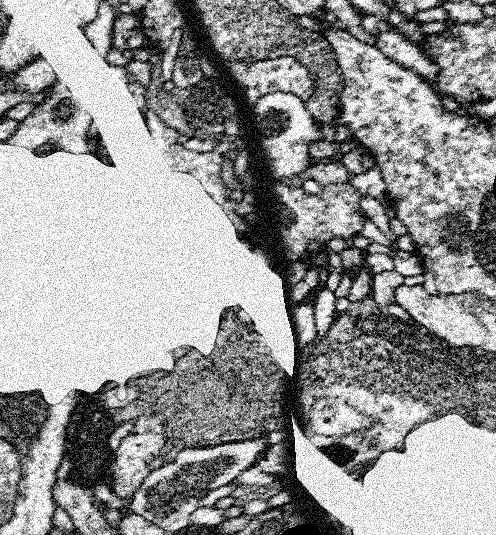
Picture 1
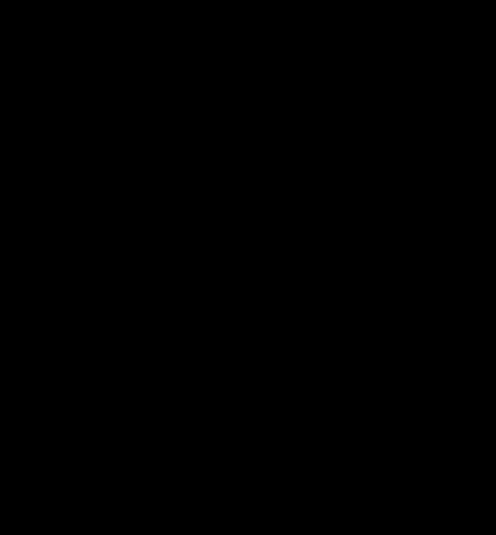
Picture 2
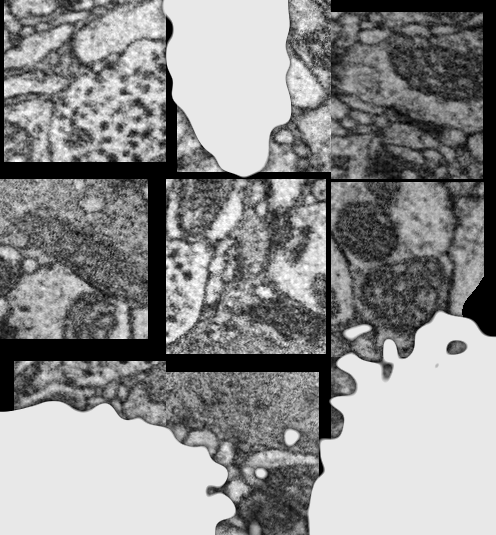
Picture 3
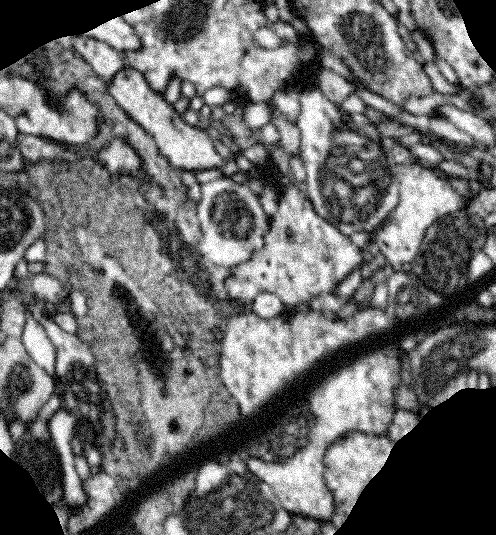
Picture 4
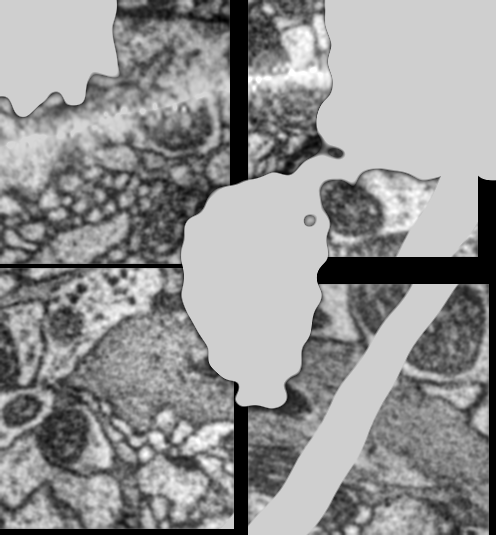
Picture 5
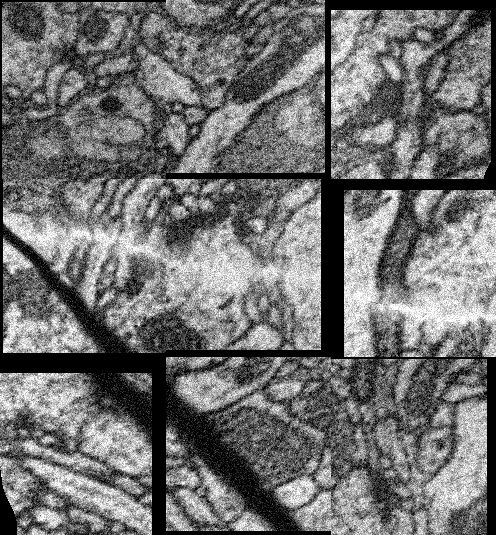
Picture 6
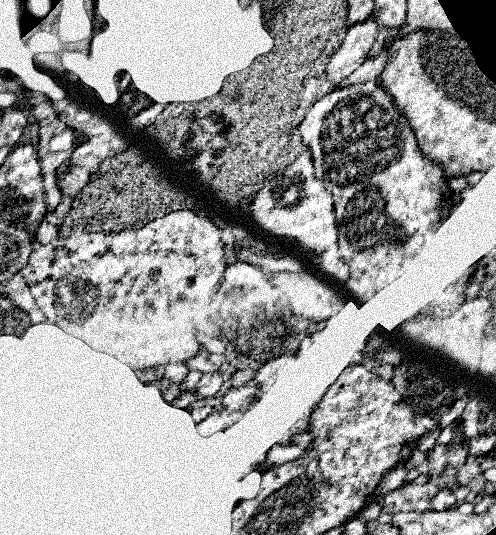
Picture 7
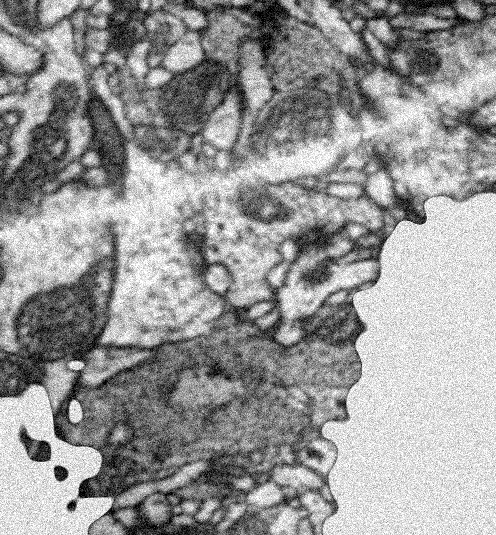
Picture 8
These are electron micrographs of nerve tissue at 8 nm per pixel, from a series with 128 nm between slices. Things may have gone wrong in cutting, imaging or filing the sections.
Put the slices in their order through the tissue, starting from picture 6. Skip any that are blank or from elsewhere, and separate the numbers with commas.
6, 1, 8, 4, 5, 7, 3

